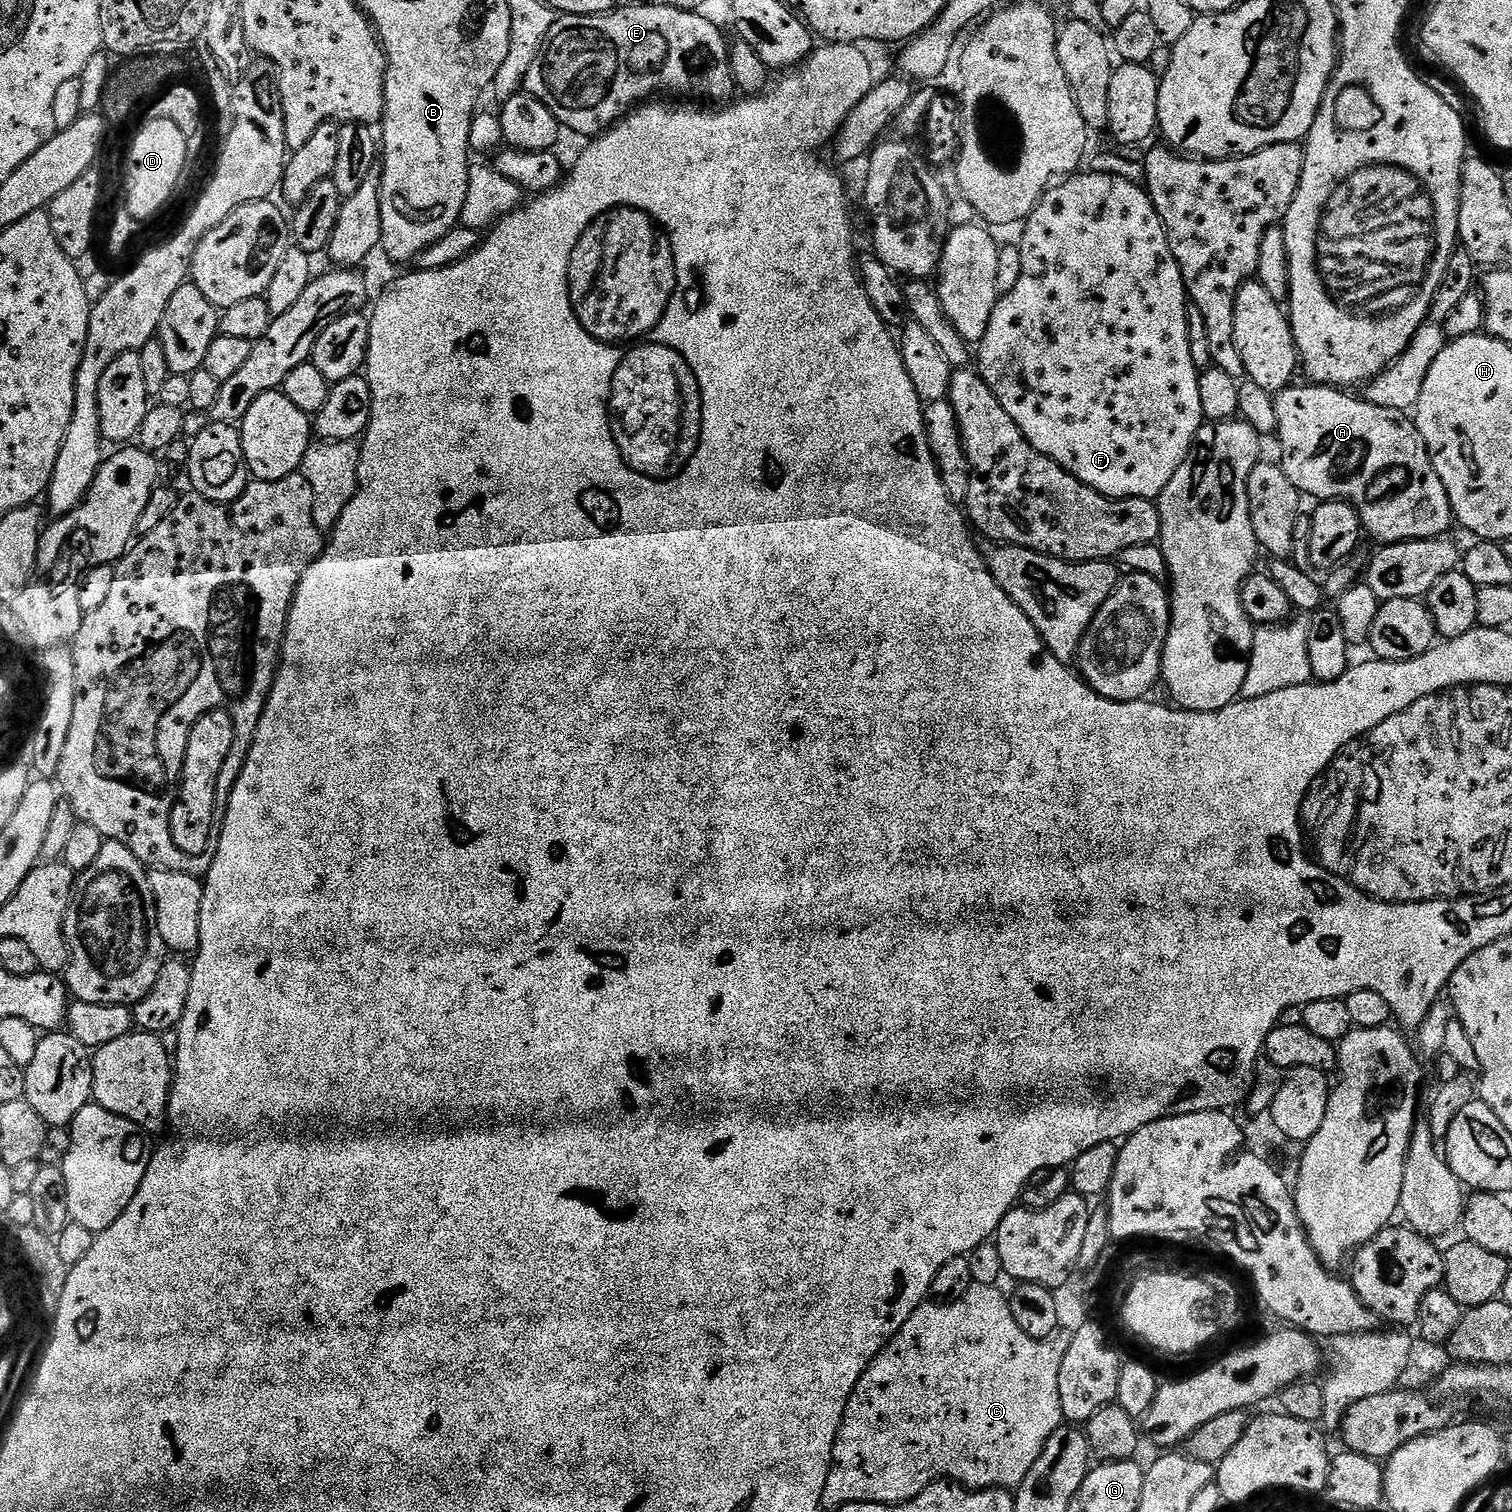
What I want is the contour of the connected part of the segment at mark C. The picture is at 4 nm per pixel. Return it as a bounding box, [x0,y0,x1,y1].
[821,1282,1069,1510]

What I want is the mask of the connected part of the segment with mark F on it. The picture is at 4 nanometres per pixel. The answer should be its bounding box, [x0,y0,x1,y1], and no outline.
[978,170,1206,501]

